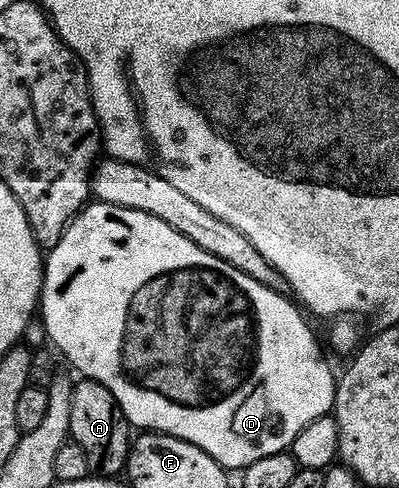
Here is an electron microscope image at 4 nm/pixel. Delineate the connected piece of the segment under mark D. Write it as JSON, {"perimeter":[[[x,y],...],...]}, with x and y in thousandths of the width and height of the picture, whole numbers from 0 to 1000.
{"perimeter":[[[228,414],[188,441],[178,461],[115,518],[108,594],[93,631],[103,648],[108,639],[108,672],[130,697],[125,703],[145,715],[153,730],[158,719],[160,734],[198,760],[201,773],[253,783],[253,791],[276,799],[283,816],[293,816],[321,871],[368,885],[441,893],[444,900],[459,900],[519,924],[551,957],[566,963],[607,963],[624,947],[664,939],[664,930],[694,930],[727,920],[734,898],[744,898],[754,879],[774,873],[774,865],[822,850],[840,832],[842,764],[830,764],[830,754],[820,748],[777,668],[769,666],[772,650],[737,613],[729,617],[717,615],[719,611],[717,605],[687,598],[674,586],[644,578],[644,570],[604,561],[604,553],[574,545],[574,537],[554,537],[554,529],[514,520],[514,512],[474,496],[464,480],[444,480],[444,471],[434,471],[424,455],[404,455],[404,447],[363,439],[363,430],[323,430],[313,422]]]}

